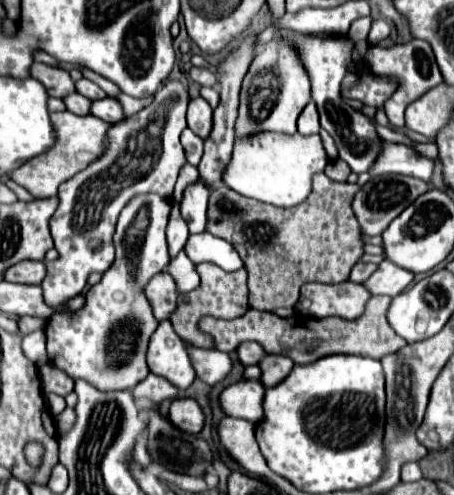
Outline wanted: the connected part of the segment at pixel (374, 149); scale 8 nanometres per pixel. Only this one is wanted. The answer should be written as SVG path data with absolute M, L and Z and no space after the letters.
M279 28L275 38L287 40L293 50L297 52L309 80L311 80L311 98L317 104L319 116L321 116L321 126L333 136L337 148L339 148L339 158L345 160L355 174L367 172L375 160L379 158L383 150L383 140L377 134L375 120L355 108L351 108L343 98L341 98L341 83L347 73L347 68L352 62L353 42L345 36L337 38L319 38L287 28Z

